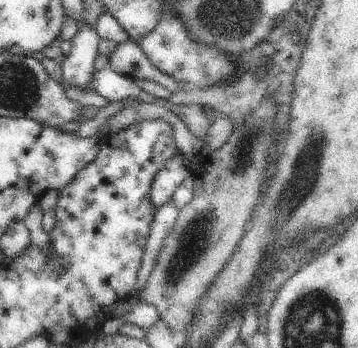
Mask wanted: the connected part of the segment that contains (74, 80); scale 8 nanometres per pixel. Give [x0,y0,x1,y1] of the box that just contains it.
[61,23,100,88]

